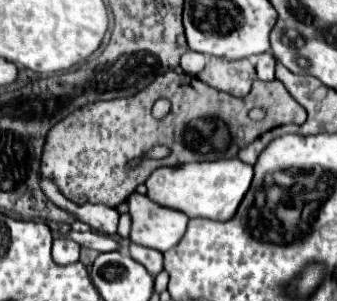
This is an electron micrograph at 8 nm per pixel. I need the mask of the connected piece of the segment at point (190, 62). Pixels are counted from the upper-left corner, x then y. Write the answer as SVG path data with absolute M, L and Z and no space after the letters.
M186 51L186 55L182 55L182 61L180 61L180 67L188 75L198 75L198 71L202 71L204 65L206 65L206 55L196 51Z

